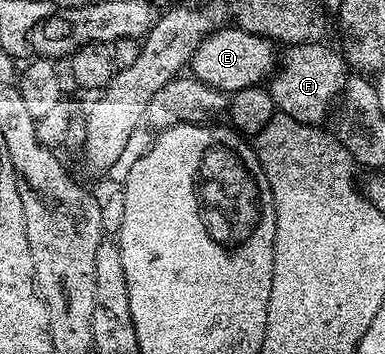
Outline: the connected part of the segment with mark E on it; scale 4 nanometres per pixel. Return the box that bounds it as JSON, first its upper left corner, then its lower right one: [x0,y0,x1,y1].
[191,27,275,95]

